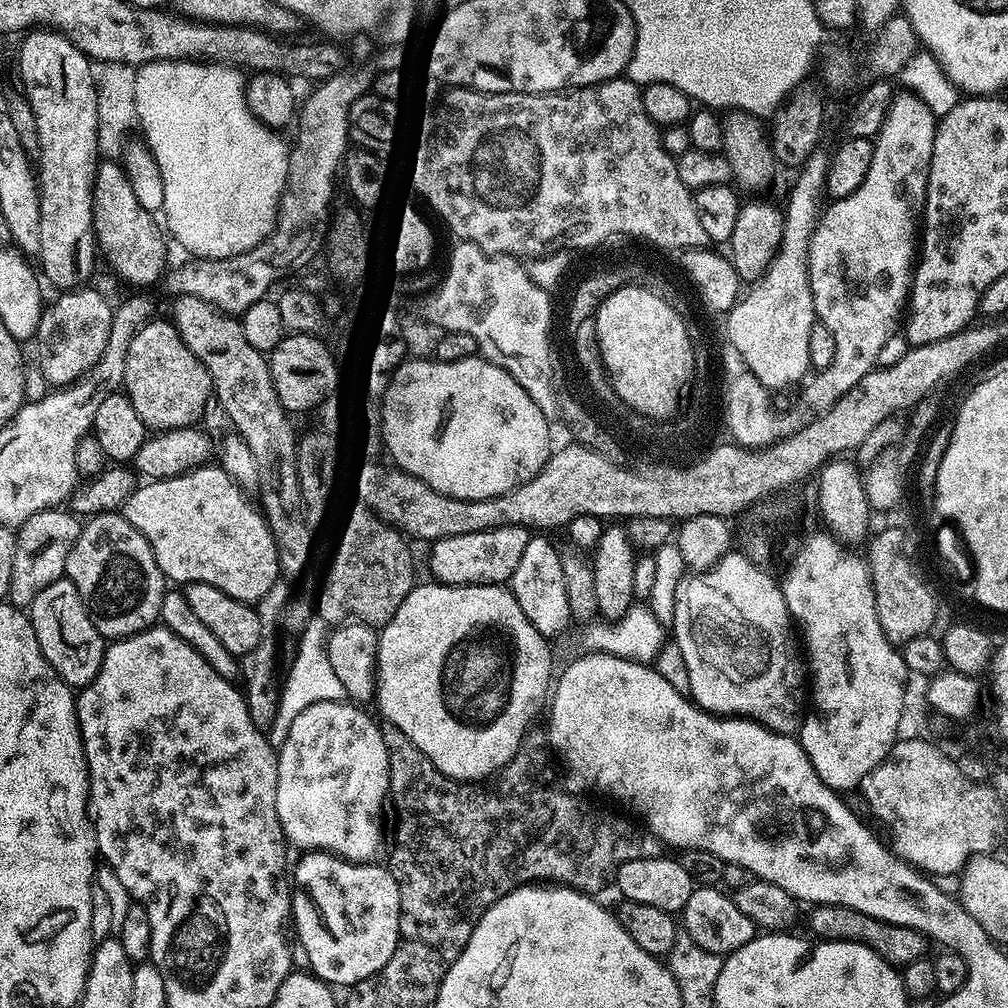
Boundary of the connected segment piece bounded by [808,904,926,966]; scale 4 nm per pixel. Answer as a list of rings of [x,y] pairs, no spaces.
[[[818,904],[811,911],[808,916],[808,924],[813,932],[811,935],[820,940],[849,940],[865,948],[871,948],[883,963],[893,966],[909,964],[925,955],[925,934],[908,928],[905,924],[891,924],[886,920],[870,918],[870,914],[862,914],[862,910],[854,910],[841,904]]]

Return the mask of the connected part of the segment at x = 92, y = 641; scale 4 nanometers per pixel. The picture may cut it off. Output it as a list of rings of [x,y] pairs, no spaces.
[[[67,578],[50,582],[46,590],[42,590],[32,599],[30,605],[32,629],[38,638],[38,646],[42,646],[42,654],[50,666],[73,689],[79,690],[92,683],[102,666],[105,637],[90,622],[90,614],[74,586]]]

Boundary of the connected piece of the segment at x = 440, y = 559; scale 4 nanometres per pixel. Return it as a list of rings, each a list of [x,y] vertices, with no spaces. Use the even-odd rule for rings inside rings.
[[[502,526],[494,530],[482,530],[478,534],[442,538],[431,545],[432,557],[428,564],[436,575],[433,577],[441,584],[504,584],[511,581],[526,550],[529,535],[529,529]]]

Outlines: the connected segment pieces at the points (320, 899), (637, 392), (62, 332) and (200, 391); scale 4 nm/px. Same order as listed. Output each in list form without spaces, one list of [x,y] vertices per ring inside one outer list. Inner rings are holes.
[[[308,850],[294,864],[294,884],[304,897],[298,900],[298,916],[306,923],[300,928],[300,944],[308,955],[307,967],[325,984],[357,984],[380,972],[400,943],[400,887],[391,867],[377,862],[353,862],[330,852]]]
[[[625,286],[610,294],[610,298],[602,302],[602,306],[594,315],[594,331],[597,334],[600,356],[611,377],[612,386],[622,402],[635,412],[641,409],[650,413],[672,411],[677,388],[691,381],[694,376],[696,362],[685,317],[680,317],[660,295],[659,291],[651,288]]]
[[[88,287],[61,291],[57,295],[60,297],[41,311],[40,328],[35,334],[34,345],[40,351],[38,369],[49,385],[72,384],[82,373],[88,372],[90,366],[102,358],[102,350],[106,350],[113,305],[108,304],[102,293]]]
[[[153,318],[134,334],[126,354],[123,391],[138,412],[145,429],[168,432],[172,428],[191,428],[204,412],[214,389],[210,374],[187,348],[175,324]]]

